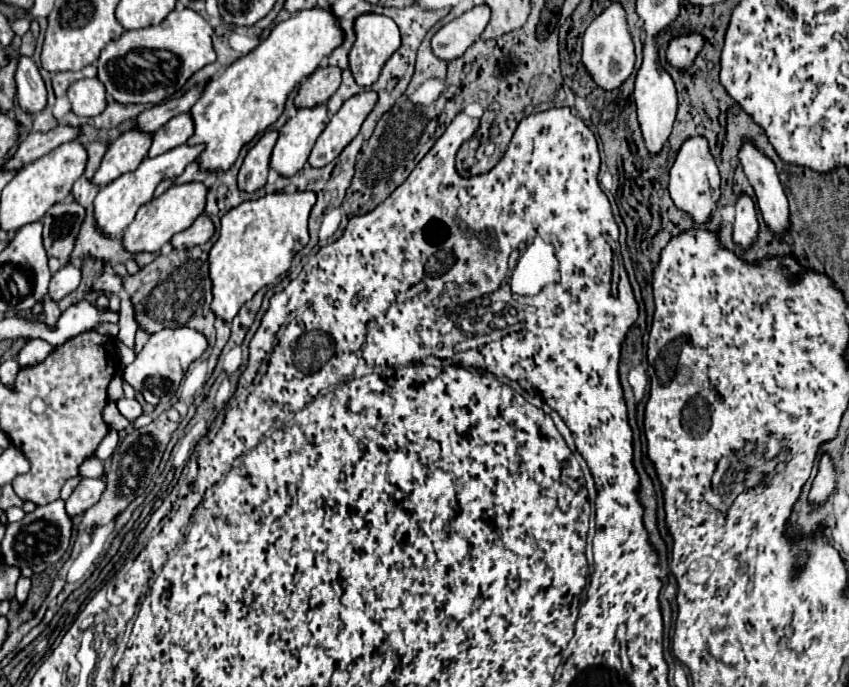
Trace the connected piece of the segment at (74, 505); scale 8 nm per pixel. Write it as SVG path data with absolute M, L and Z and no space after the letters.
M82 478L72 496L66 500L66 512L74 518L76 514L88 510L100 500L104 488L106 488L104 478Z

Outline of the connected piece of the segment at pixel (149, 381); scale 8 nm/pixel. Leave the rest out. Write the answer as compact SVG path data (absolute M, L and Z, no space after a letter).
M188 326L180 328L166 328L150 336L142 352L136 354L136 360L124 368L124 382L128 382L136 392L140 392L148 404L160 404L170 402L180 386L180 380L184 378L188 366L200 358L206 350L206 336L198 330L192 330Z

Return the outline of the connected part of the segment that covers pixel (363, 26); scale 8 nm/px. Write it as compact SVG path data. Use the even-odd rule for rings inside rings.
M362 14L360 18L356 18L354 30L356 30L356 42L354 42L354 46L350 50L350 56L348 56L350 70L354 74L354 80L362 88L370 88L380 78L380 72L382 72L384 64L398 50L400 32L398 32L398 26L392 18L386 18L386 16L380 16L380 14Z

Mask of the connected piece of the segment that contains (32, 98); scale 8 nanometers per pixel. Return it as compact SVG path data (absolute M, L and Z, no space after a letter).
M20 56L16 70L16 98L24 112L36 114L46 108L46 86L32 58Z

